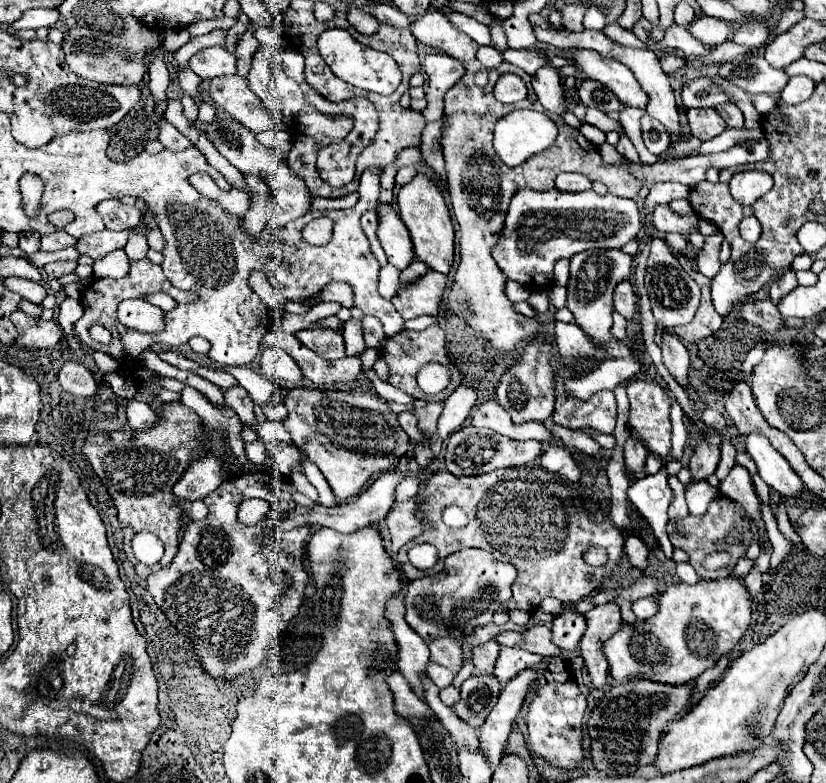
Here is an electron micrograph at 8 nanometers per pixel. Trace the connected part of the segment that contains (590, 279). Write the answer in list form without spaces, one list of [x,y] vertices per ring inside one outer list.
[[[592,249],[576,253],[570,259],[570,281],[568,281],[568,303],[566,307],[574,313],[576,323],[592,339],[602,345],[602,335],[610,335],[612,311],[614,311],[614,287],[628,279],[632,273],[632,255],[622,249]]]

